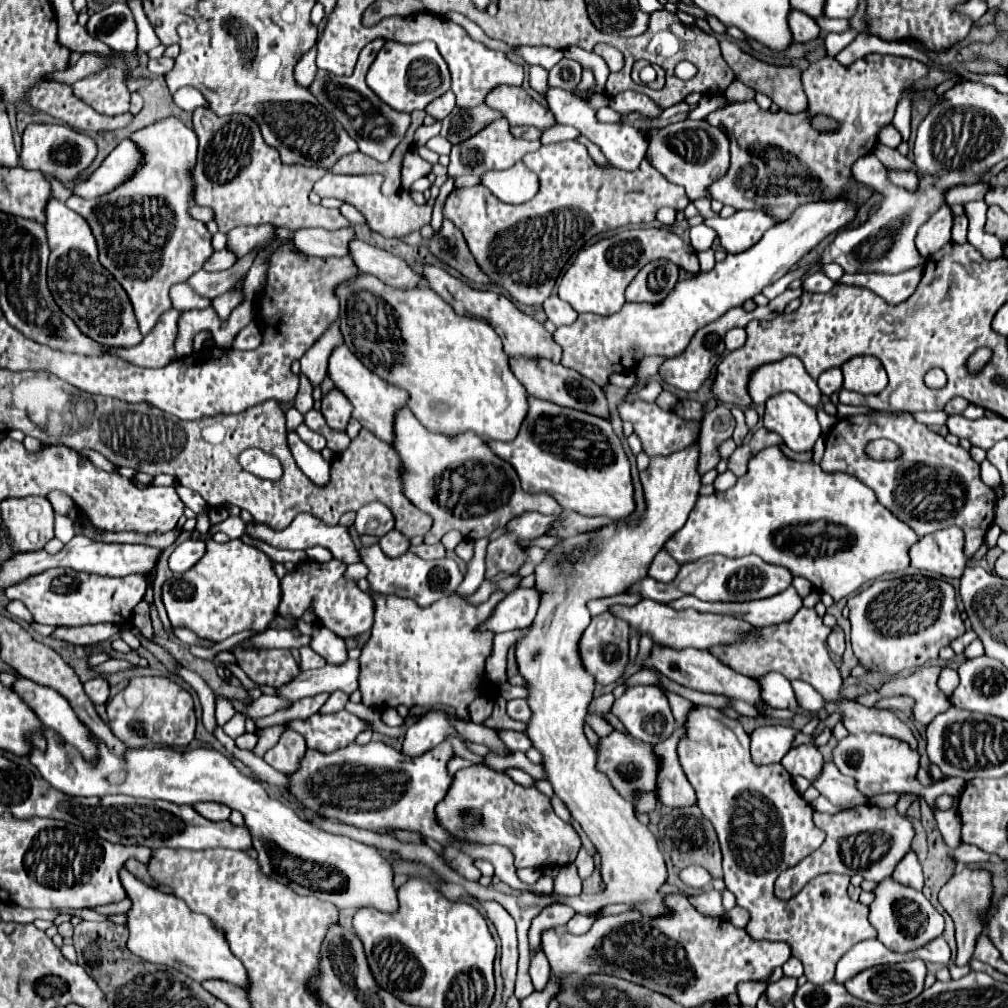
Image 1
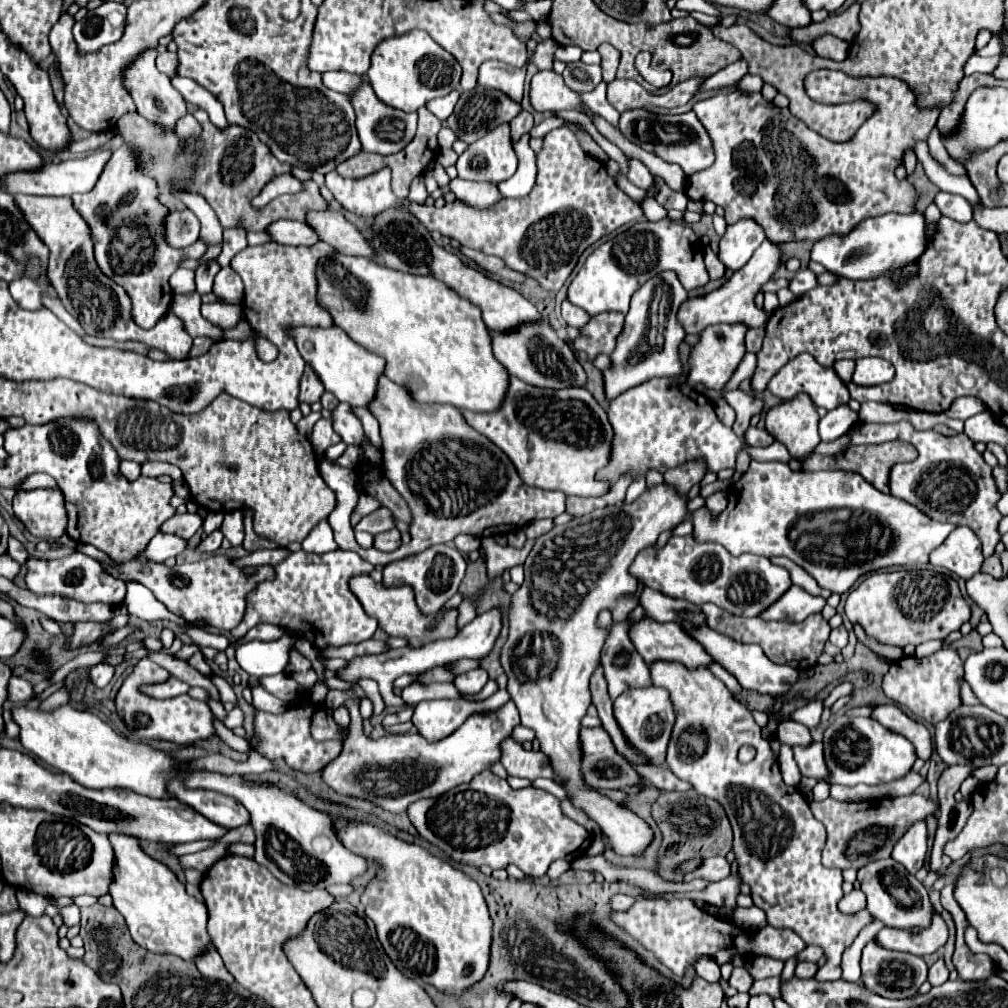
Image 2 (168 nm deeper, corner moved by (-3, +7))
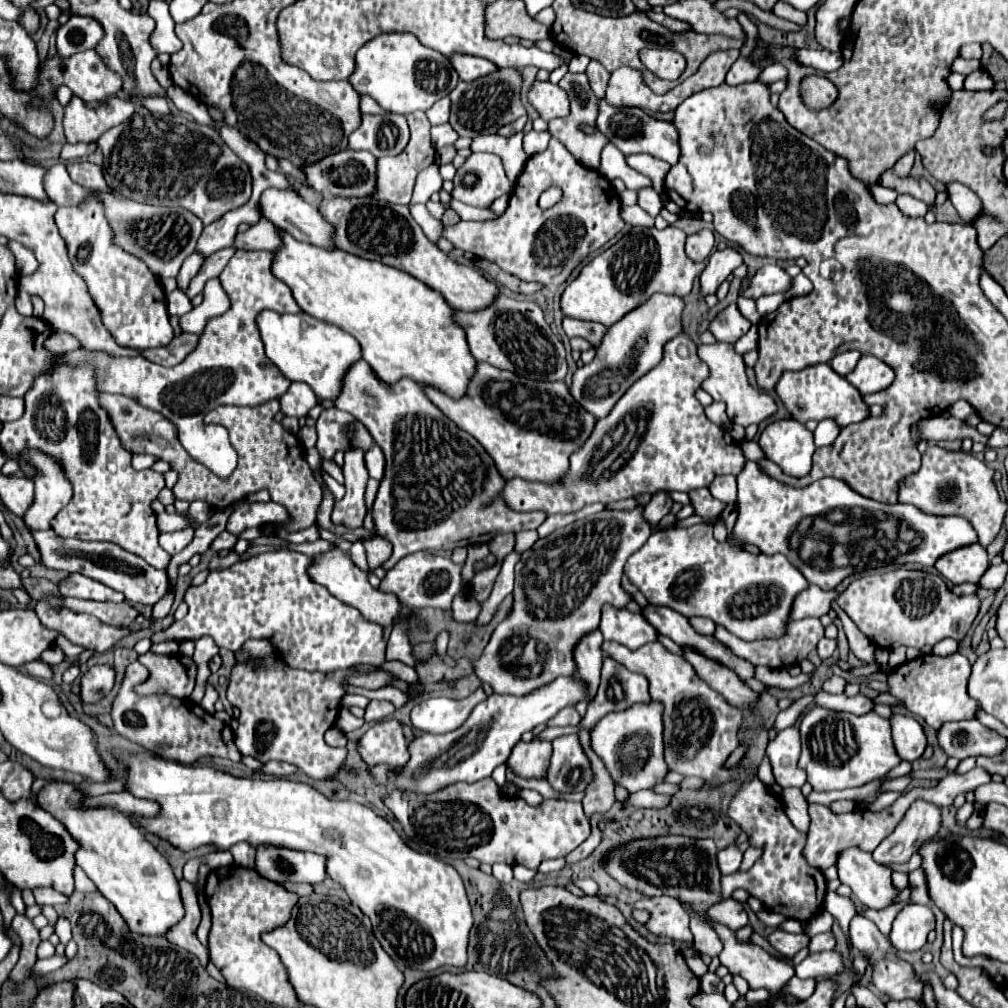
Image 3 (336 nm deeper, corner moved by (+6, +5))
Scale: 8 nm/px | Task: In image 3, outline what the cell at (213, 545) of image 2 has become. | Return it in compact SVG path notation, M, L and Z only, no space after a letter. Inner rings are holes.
M225 530L225 532L221 532L221 534L211 542L209 550L213 550L213 552L219 552L219 550L223 550L223 548L231 550L231 548L235 546L235 542L237 542L237 536L233 536L233 534L229 534L229 532Z

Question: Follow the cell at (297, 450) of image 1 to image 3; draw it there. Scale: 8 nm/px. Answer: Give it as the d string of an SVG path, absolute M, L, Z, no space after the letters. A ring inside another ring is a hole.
M359 360L349 368L335 404L339 410L349 412L363 422L385 454L385 478L381 480L373 504L373 520L377 534L393 544L393 554L381 568L389 570L401 558L419 550L453 550L473 542L489 542L497 534L517 534L521 530L539 528L545 522L547 514L543 510L521 514L517 510L509 510L505 502L497 502L497 494L501 494L501 486L505 486L507 480L501 478L493 458L473 436L459 430L455 422L451 422L413 380L403 378L393 386L385 384L373 374L365 360Z

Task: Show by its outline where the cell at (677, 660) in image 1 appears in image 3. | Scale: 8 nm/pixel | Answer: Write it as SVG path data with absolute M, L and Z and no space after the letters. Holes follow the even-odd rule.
M605 606L601 614L601 626L605 640L627 646L629 650L637 650L647 642L657 642L659 632L645 620L645 616L633 614L629 610L615 610L613 606Z

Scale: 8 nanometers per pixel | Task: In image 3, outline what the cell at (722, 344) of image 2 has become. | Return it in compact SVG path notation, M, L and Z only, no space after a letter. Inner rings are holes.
M725 342L701 344L697 352L699 352L699 358L709 366L709 378L705 378L703 390L707 390L713 396L713 400L727 404L727 416L733 424L741 424L741 426L759 424L761 420L775 414L777 410L775 400L767 392L749 386L743 358L733 350L733 344L725 344Z

